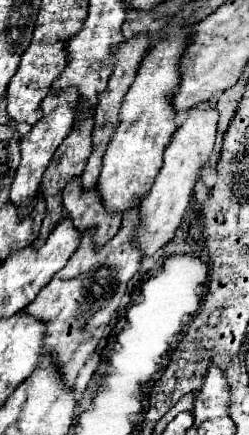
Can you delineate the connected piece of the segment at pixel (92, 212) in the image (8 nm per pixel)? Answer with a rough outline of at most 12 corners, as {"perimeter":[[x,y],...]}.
{"perimeter":[[74,178],[62,190],[66,214],[80,238],[94,228],[94,246],[120,230],[120,214],[108,214],[96,190]]}

